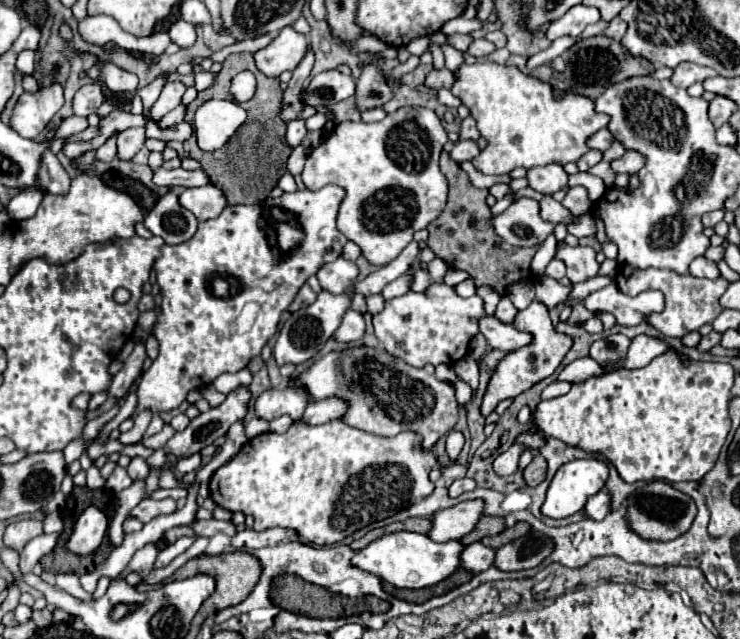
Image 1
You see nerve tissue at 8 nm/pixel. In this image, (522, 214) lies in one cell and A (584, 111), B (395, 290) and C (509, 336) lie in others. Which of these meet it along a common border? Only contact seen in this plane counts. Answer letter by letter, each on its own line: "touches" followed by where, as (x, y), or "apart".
A: apart
B: apart
C: apart

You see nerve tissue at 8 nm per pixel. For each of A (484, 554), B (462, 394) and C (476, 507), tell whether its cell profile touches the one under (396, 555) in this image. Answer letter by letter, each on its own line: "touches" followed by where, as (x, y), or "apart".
A: touches (459, 556)
B: apart
C: touches (440, 542)

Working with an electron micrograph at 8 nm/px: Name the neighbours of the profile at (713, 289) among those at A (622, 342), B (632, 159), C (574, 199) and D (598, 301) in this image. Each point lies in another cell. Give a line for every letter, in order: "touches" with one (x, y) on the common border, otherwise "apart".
A: apart
B: apart
C: apart
D: touches (640, 293)

